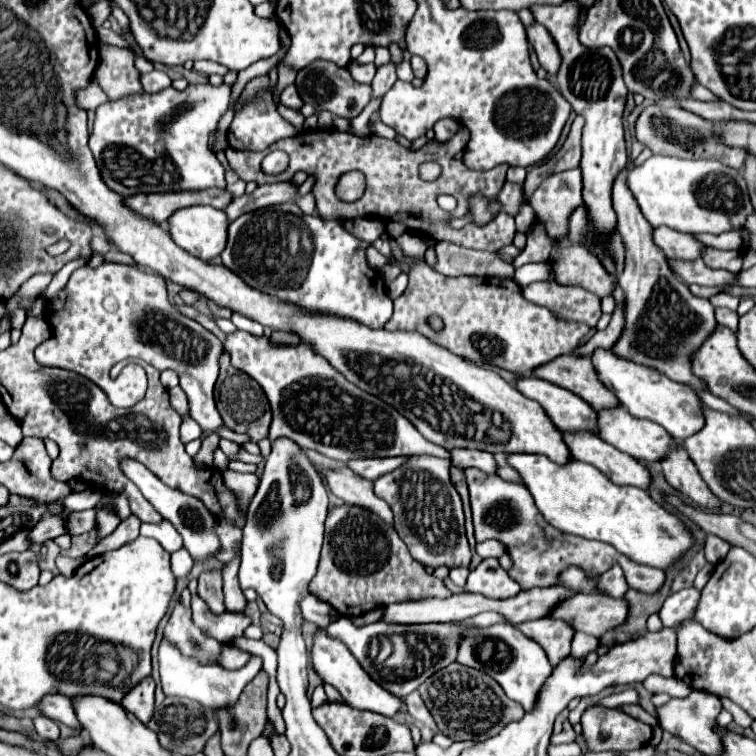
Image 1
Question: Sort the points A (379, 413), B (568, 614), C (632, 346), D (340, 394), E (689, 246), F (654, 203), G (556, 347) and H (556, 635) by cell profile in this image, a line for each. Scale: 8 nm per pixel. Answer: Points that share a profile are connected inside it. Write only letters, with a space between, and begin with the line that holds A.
A D
B
C
E
F
G
H

